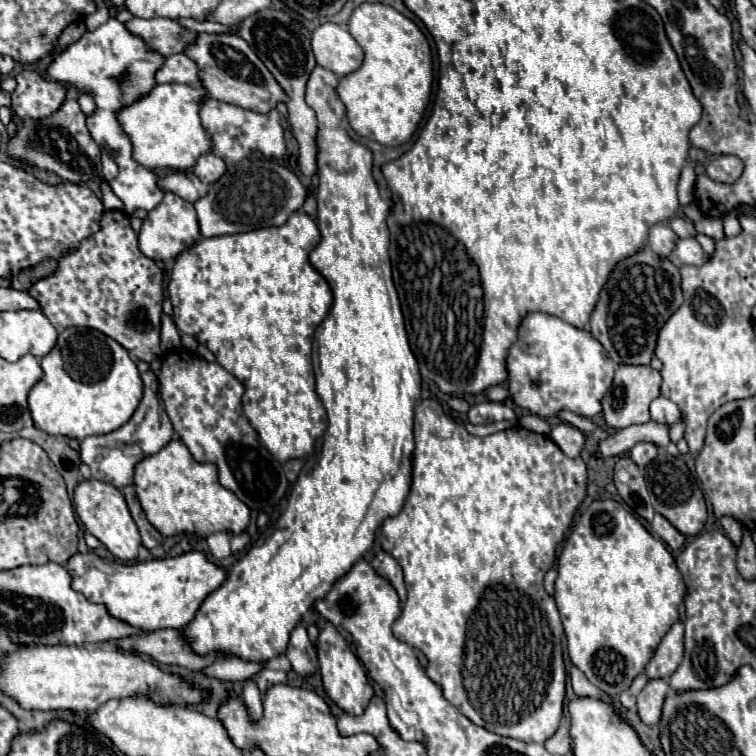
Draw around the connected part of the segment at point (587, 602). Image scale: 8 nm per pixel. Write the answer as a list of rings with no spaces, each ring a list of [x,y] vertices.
[[[595,500],[581,512],[559,556],[557,570],[555,602],[561,612],[569,658],[591,684],[609,696],[619,696],[629,690],[631,682],[645,670],[661,638],[679,620],[679,604],[685,596],[683,576],[665,544],[653,538],[645,526],[615,500]]]

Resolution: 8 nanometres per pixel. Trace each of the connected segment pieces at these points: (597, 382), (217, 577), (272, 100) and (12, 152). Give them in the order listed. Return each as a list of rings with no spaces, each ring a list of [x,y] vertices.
[[[533,312],[519,326],[519,340],[513,344],[509,352],[507,370],[509,380],[505,386],[509,388],[511,398],[517,406],[527,408],[537,416],[549,416],[549,418],[557,416],[559,410],[571,410],[579,416],[591,418],[601,412],[601,400],[609,392],[617,364],[609,358],[609,354],[605,354],[605,348],[587,330],[575,328],[569,322],[551,314]]]
[[[195,550],[175,558],[135,562],[127,566],[117,560],[99,558],[93,552],[77,552],[67,560],[67,572],[73,578],[73,590],[81,592],[95,604],[103,604],[113,618],[145,632],[159,628],[179,630],[187,626],[205,596],[225,582],[225,570],[211,564],[203,552]]]
[[[203,32],[199,34],[197,42],[185,50],[185,54],[197,62],[201,84],[209,90],[211,98],[241,106],[245,110],[253,110],[257,114],[267,114],[279,102],[289,100],[289,96],[281,90],[277,80],[265,68],[265,64],[257,58],[257,54],[249,48],[249,44],[239,36]]]
[[[67,98],[61,108],[51,114],[49,118],[33,120],[17,120],[17,132],[13,138],[7,140],[7,156],[13,160],[27,162],[29,166],[35,166],[39,170],[53,172],[61,176],[63,180],[85,184],[101,174],[101,152],[99,146],[89,136],[89,130],[85,126],[85,114],[81,112],[75,98]]]

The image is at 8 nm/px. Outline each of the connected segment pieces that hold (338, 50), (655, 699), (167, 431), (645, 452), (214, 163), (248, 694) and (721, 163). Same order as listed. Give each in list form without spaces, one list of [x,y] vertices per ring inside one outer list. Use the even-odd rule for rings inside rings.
[[[325,22],[313,30],[311,46],[317,64],[335,72],[339,78],[355,72],[363,62],[363,50],[355,38],[333,22]]]
[[[649,680],[647,686],[641,690],[641,694],[637,696],[637,712],[643,724],[655,726],[661,720],[667,690],[669,684],[665,680]]]
[[[145,372],[145,374],[141,374],[141,378],[145,384],[143,400],[141,400],[139,408],[135,410],[135,414],[131,416],[131,420],[109,434],[89,436],[89,438],[81,440],[81,448],[79,448],[81,462],[89,466],[91,476],[101,482],[109,482],[117,488],[125,488],[125,486],[133,484],[133,472],[135,472],[137,462],[141,462],[141,458],[155,454],[173,438],[173,426],[165,414],[165,408],[163,408],[161,396],[159,396],[157,376],[151,372]]]
[[[647,442],[635,444],[635,446],[631,448],[629,456],[631,456],[631,460],[633,460],[639,468],[643,468],[645,464],[649,464],[649,462],[657,456],[657,446],[655,446],[655,444],[647,444]]]
[[[205,154],[205,156],[201,156],[201,158],[197,160],[195,168],[193,168],[195,176],[201,178],[203,182],[207,182],[207,184],[217,182],[217,178],[221,178],[221,174],[225,174],[225,170],[227,170],[225,162],[223,162],[221,158],[217,158],[215,154]]]
[[[247,680],[245,686],[243,686],[243,698],[245,698],[245,704],[249,708],[249,714],[251,718],[259,720],[261,718],[261,692],[257,688],[257,682],[255,680]]]
[[[717,156],[717,158],[713,158],[707,164],[705,172],[715,182],[733,184],[741,176],[741,172],[743,172],[743,162],[737,156]]]

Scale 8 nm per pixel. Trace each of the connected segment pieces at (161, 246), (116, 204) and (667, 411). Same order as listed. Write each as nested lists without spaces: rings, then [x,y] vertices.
[[[167,192],[163,202],[149,212],[149,216],[143,220],[141,232],[139,232],[139,248],[141,252],[151,260],[161,262],[173,262],[181,252],[185,252],[189,246],[193,246],[201,238],[197,214],[191,202],[185,202],[173,192]]]
[[[107,180],[101,182],[101,192],[103,192],[103,206],[105,206],[105,210],[123,210],[123,202],[113,194],[113,190],[109,190]]]
[[[659,396],[651,402],[651,420],[653,422],[661,422],[671,428],[679,418],[681,418],[681,412],[679,412],[677,404],[673,404],[671,400]]]

